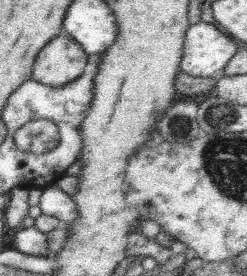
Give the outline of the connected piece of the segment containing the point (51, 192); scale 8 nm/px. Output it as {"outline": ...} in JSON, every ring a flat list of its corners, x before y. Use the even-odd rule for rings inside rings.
{"outline":[[52,184,43,188,38,206,42,213,57,218,65,224,65,227,68,227,72,224,72,220,76,220,74,204,71,195,65,194,63,190,59,190]]}

